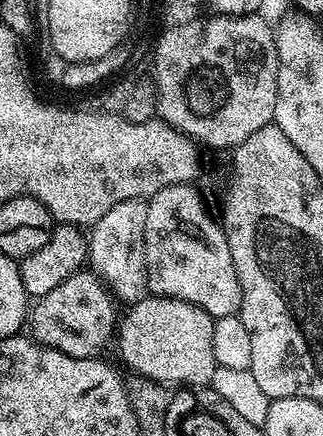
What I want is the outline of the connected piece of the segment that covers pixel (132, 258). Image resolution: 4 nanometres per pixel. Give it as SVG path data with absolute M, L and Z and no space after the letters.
M142 199L122 201L91 224L88 235L88 263L105 288L121 304L131 305L149 294L144 234L146 233L147 202Z

